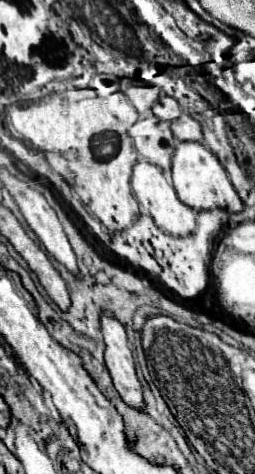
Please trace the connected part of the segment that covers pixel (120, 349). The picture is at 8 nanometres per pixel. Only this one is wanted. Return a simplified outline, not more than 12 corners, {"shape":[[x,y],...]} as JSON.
{"shape":[[101,316],[105,362],[127,406],[147,412],[123,324]]}

